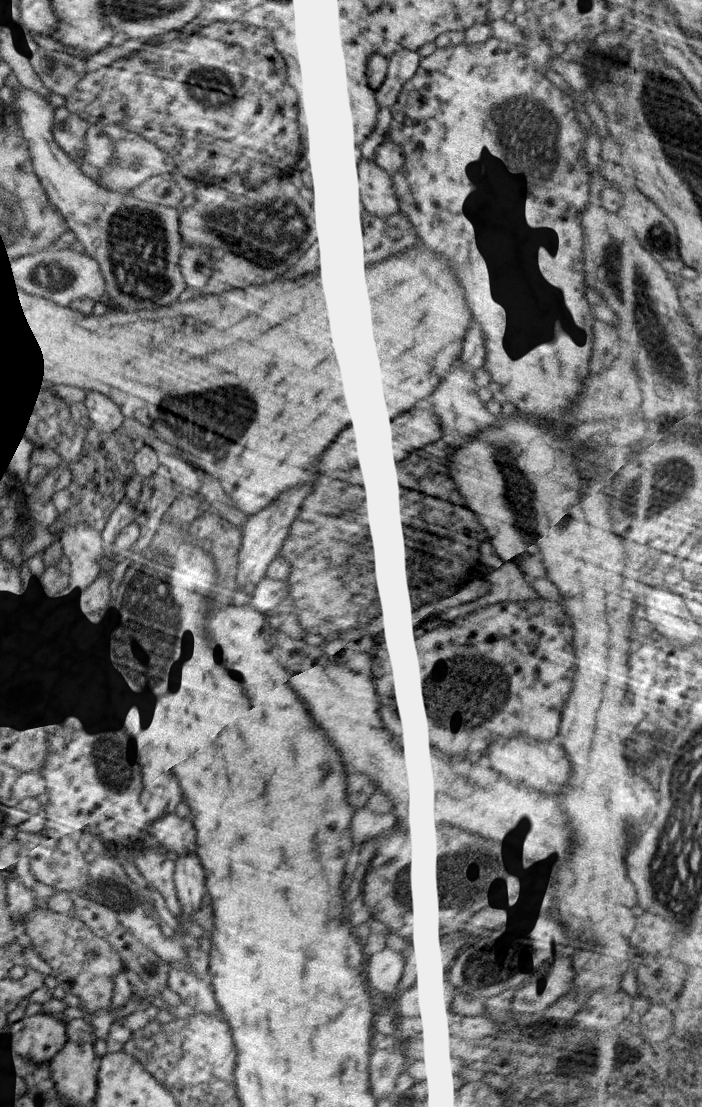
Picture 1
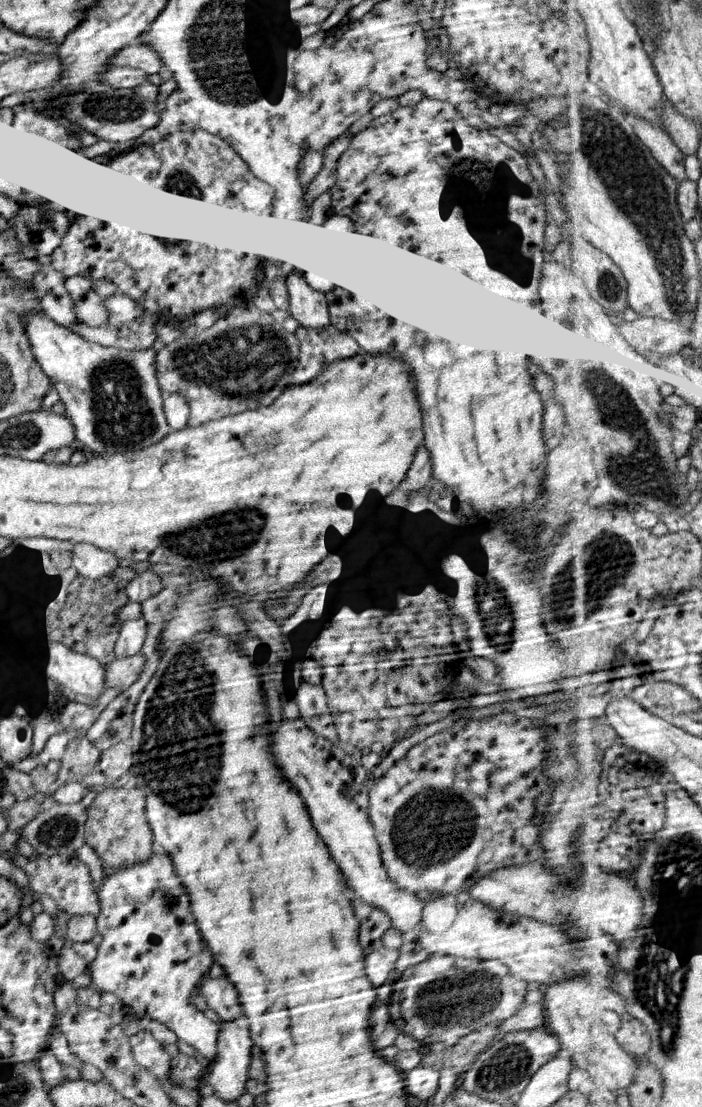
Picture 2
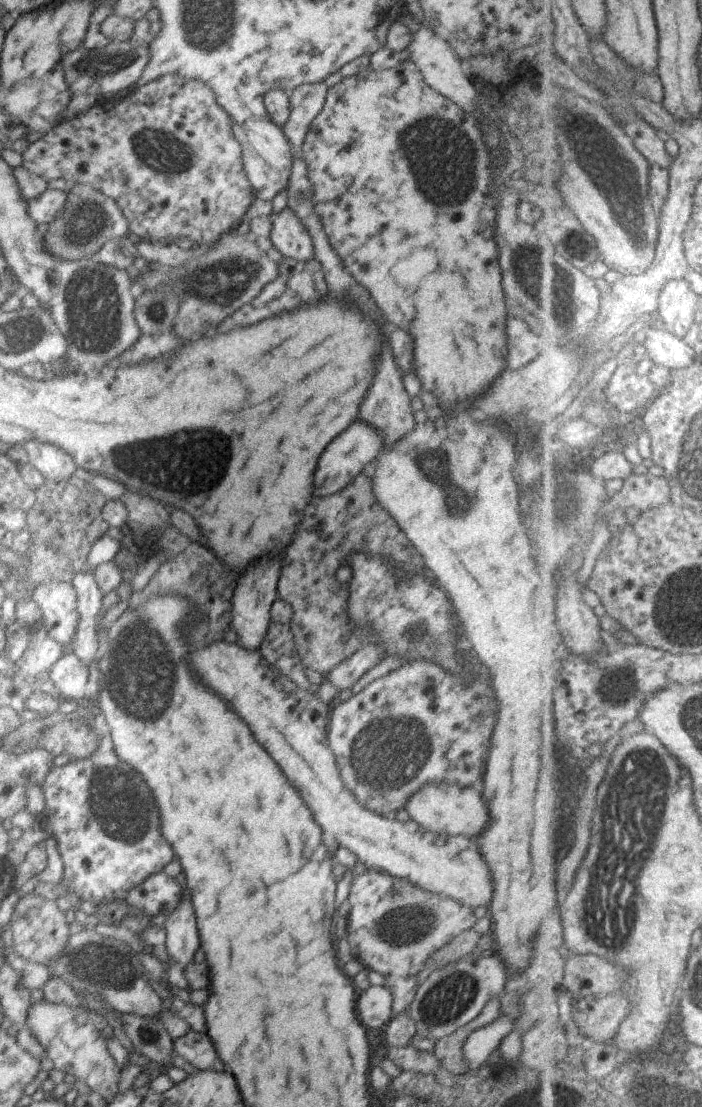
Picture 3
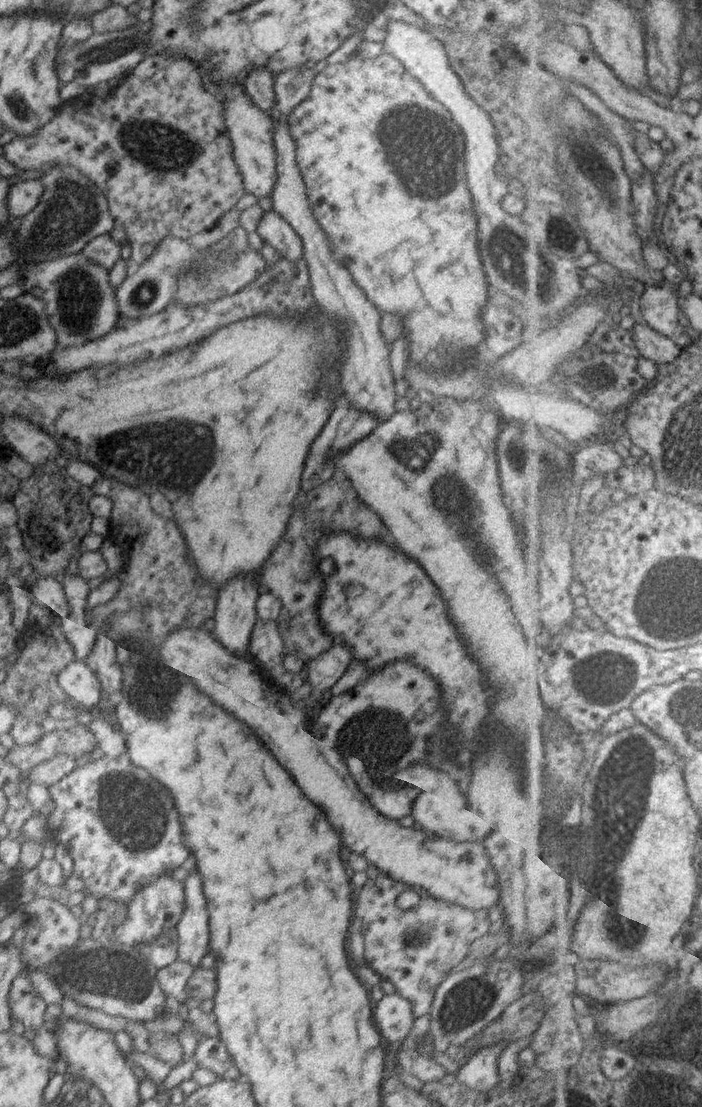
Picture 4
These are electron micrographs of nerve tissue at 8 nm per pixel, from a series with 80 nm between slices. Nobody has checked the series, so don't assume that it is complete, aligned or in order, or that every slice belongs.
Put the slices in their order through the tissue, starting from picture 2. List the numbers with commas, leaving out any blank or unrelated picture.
2, 1, 3, 4

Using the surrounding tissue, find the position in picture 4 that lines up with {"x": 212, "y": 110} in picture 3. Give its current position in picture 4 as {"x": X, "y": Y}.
{"x": 197, "y": 102}

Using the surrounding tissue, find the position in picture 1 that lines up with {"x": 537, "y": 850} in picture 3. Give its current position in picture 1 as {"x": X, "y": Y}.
{"x": 604, "y": 805}

